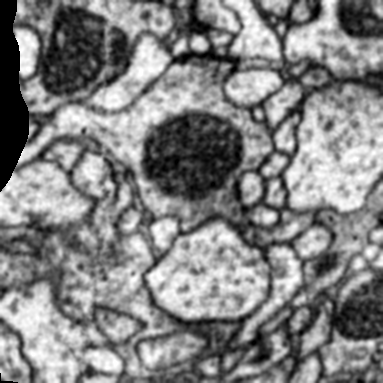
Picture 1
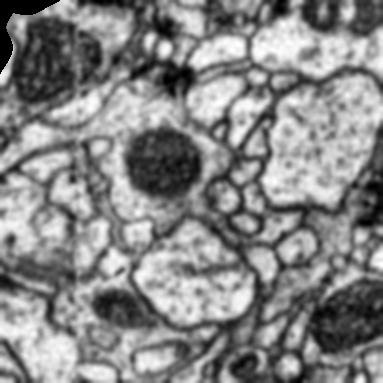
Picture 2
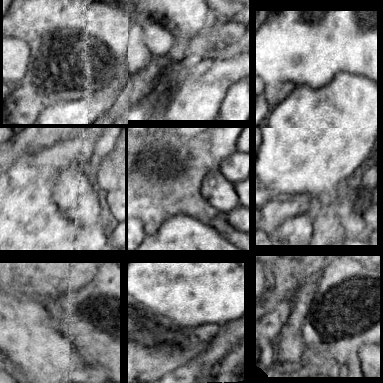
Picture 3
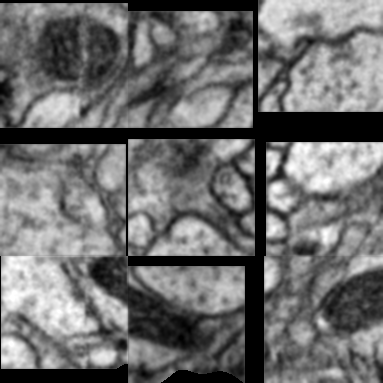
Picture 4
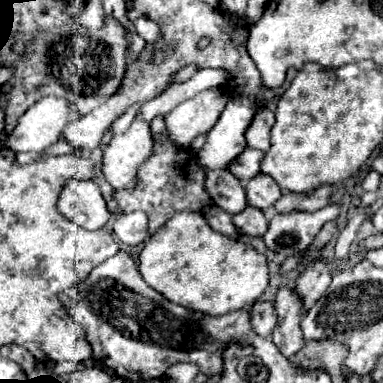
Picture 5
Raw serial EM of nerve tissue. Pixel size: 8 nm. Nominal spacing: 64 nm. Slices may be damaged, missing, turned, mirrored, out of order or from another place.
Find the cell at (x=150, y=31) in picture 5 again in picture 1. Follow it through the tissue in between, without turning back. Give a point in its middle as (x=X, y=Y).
(x=198, y=43)

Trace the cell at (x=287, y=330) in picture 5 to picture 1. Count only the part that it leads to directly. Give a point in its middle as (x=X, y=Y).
(x=303, y=381)

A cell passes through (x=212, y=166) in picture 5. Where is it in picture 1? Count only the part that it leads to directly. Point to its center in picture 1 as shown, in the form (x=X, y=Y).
(x=280, y=106)

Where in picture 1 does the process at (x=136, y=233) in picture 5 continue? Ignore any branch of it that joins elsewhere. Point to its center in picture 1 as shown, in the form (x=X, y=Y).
(x=164, y=231)

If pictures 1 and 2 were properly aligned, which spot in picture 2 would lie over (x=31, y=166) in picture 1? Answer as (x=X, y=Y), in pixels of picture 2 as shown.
(x=0, y=182)

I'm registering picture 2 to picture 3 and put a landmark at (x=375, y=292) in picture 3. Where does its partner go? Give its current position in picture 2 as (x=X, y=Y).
(x=382, y=298)

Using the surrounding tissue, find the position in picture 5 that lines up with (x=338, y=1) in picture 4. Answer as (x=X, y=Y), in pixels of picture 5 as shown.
(x=326, y=33)

